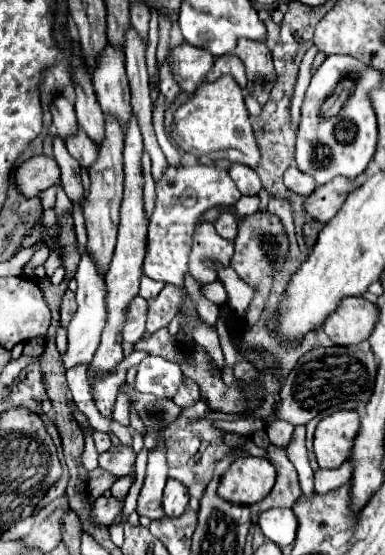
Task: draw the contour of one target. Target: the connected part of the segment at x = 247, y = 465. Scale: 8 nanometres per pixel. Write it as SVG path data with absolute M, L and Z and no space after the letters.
M238 457L220 477L218 495L240 505L260 503L276 483L276 469L264 457Z

